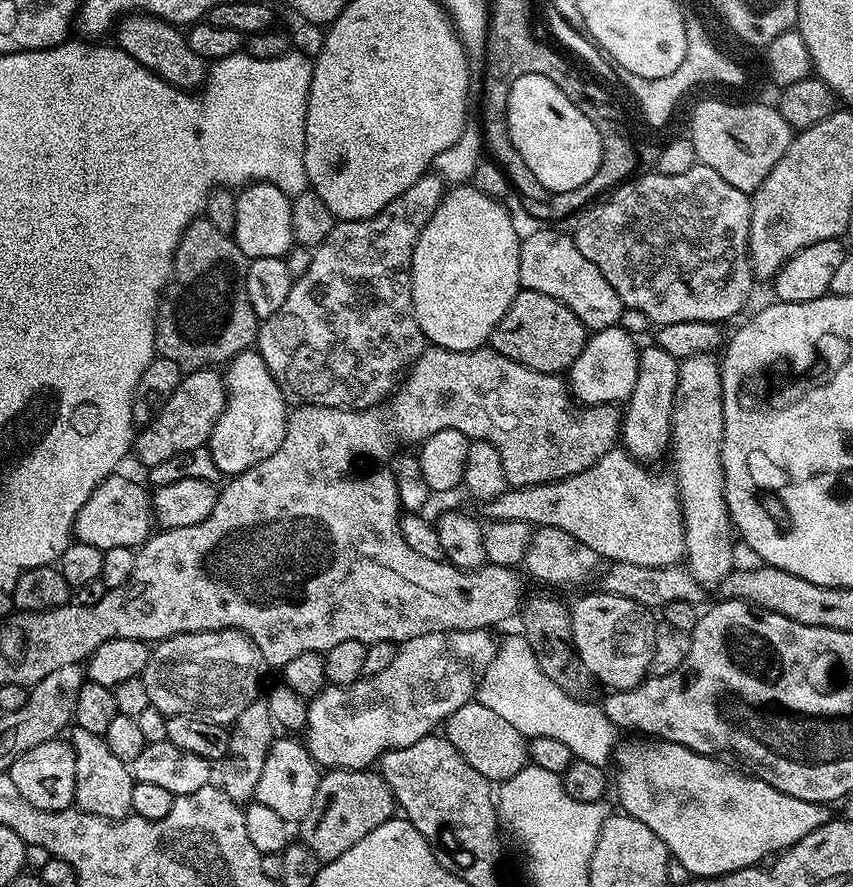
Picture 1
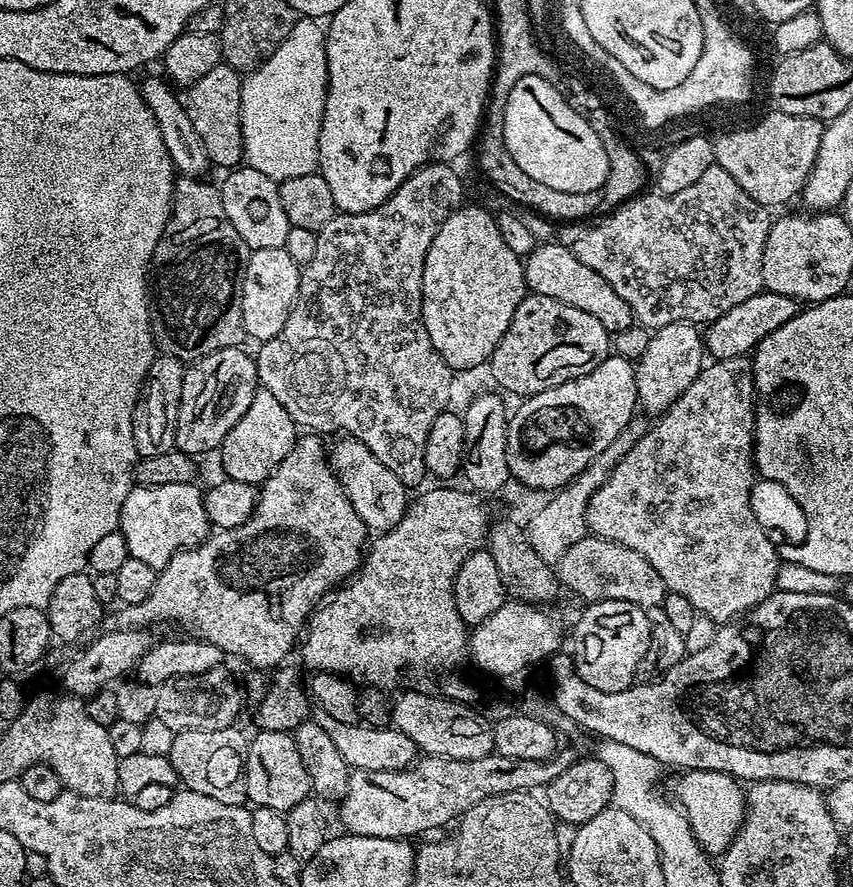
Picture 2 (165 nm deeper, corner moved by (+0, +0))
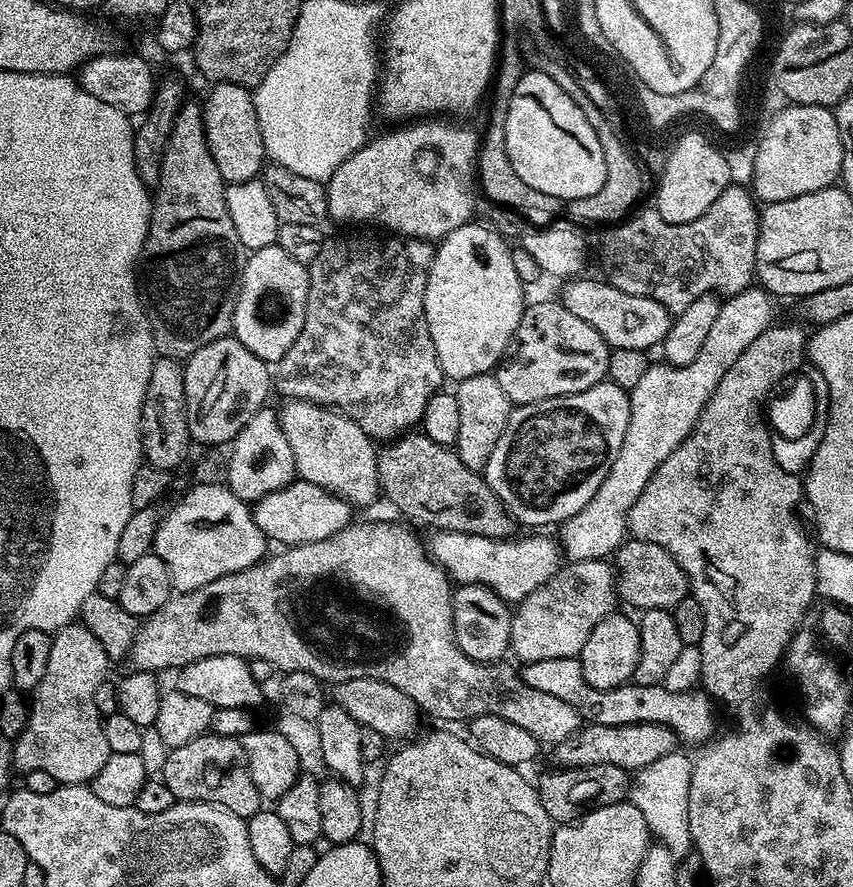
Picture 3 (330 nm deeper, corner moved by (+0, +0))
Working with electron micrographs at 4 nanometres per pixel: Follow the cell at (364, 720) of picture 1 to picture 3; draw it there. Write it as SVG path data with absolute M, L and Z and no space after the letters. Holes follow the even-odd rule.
M607 559L565 563L550 582L515 605L512 614L511 655L516 655L524 664L546 662L546 658L579 657L582 646L586 646L586 638L590 638L590 630L594 630L594 626L598 626L598 622L607 616L613 615L615 608L612 607L615 604L618 604L618 576Z

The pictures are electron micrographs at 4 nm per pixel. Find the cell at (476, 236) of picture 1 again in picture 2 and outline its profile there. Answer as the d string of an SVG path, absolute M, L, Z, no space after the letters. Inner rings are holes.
M462 206L450 214L450 218L440 221L434 242L430 242L422 274L422 318L426 334L430 334L434 350L438 350L438 354L453 370L476 368L491 361L502 334L506 334L510 326L510 318L514 318L514 310L518 310L526 295L521 257L507 248L506 242L502 242L495 215L484 208L468 207Z

